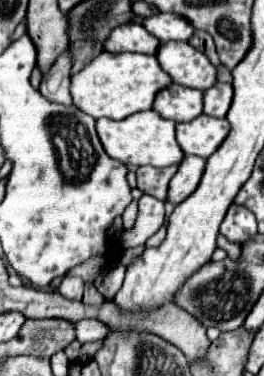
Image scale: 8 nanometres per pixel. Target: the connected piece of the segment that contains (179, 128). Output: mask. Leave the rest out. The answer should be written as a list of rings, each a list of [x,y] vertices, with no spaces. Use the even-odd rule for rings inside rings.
[[[198,115],[188,123],[176,125],[176,137],[186,155],[198,155],[208,159],[228,137],[230,123],[226,119],[212,119],[208,115]]]

